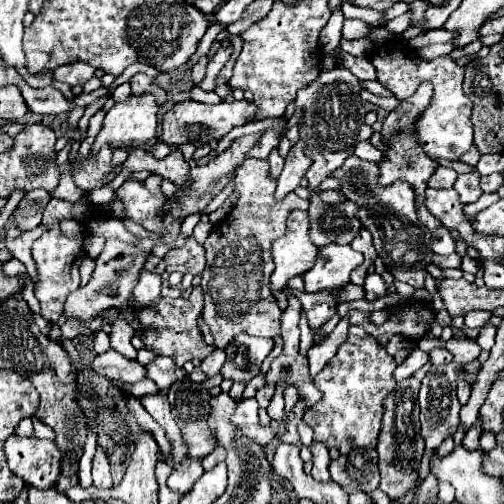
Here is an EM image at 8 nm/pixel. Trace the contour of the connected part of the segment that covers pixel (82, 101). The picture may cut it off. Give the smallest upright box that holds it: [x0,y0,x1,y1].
[74,87,108,107]

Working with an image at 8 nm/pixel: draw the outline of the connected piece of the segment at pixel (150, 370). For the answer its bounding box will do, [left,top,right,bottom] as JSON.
[146,357,186,389]

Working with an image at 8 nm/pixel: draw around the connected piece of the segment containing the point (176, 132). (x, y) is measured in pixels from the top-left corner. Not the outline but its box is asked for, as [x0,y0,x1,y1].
[162,101,254,147]

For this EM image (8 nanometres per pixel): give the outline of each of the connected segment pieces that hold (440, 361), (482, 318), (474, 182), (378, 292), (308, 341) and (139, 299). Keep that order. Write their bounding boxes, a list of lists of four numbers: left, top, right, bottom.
[[428,349,452,365],[464,311,491,329],[454,171,482,203],[362,273,388,301],[299,311,313,358],[130,275,160,307]]

